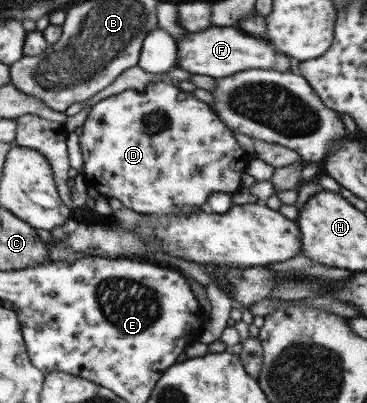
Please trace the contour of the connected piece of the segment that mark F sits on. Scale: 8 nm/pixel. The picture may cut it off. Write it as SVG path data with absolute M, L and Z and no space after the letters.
M213 25L206 31L188 33L184 39L176 41L176 45L178 46L178 65L176 67L185 69L192 74L222 78L230 77L230 75L246 71L246 69L274 69L280 73L293 71L290 67L291 57L272 49L273 46L268 45L268 41L244 35L242 31L232 29L232 27Z

